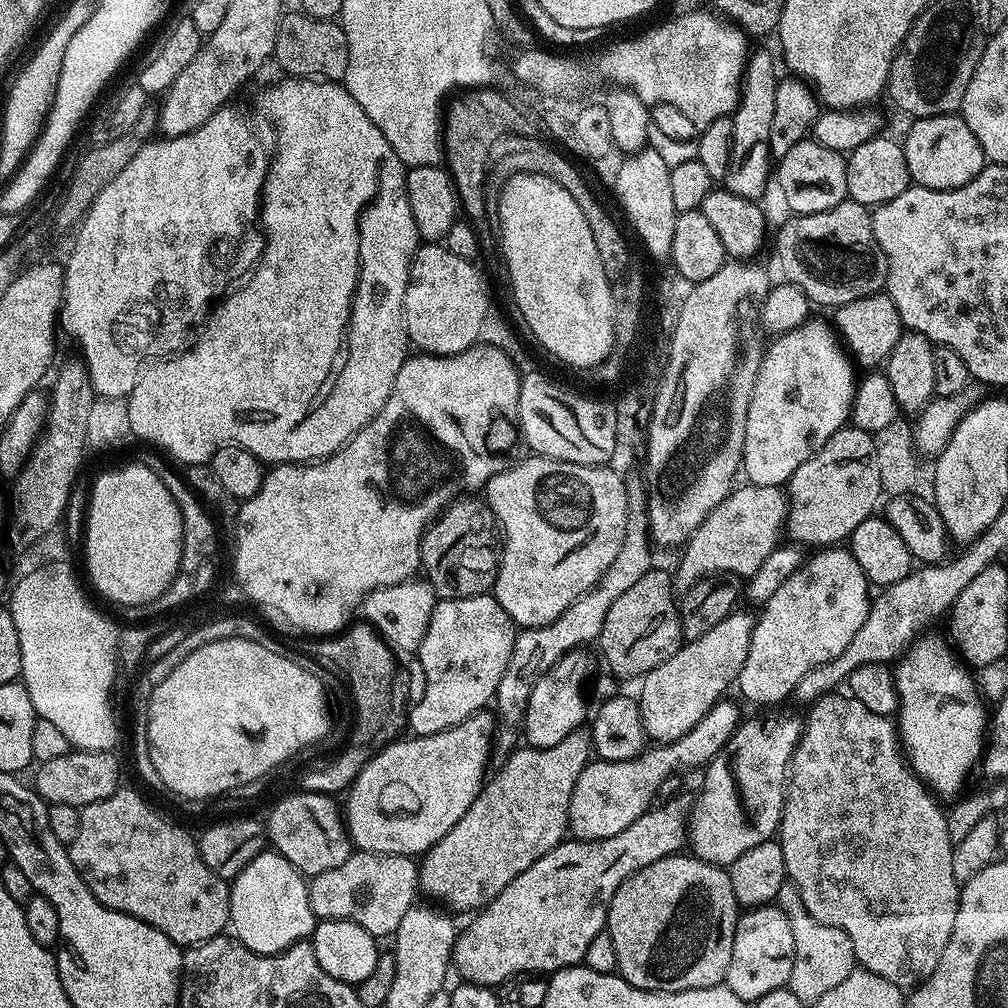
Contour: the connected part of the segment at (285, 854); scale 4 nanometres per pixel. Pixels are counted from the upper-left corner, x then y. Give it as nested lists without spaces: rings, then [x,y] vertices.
[[[298,790],[293,796],[282,797],[268,812],[266,836],[271,847],[305,878],[326,874],[326,870],[342,866],[353,854],[348,825],[344,822],[341,805],[335,802],[331,795]]]

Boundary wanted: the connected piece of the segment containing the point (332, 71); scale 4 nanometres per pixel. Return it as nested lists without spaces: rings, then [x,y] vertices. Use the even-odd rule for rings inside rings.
[[[299,10],[281,15],[276,31],[275,63],[285,68],[292,78],[319,78],[333,82],[343,81],[348,65],[346,34],[336,20],[318,20]]]

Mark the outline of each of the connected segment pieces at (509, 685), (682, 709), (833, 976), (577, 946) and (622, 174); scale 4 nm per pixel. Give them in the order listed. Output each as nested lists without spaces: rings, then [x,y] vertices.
[[[629,479],[628,486],[628,517],[626,518],[626,538],[622,542],[622,550],[618,550],[618,558],[610,562],[610,570],[602,574],[600,581],[590,590],[579,596],[568,609],[554,622],[541,628],[525,628],[517,631],[516,641],[510,650],[510,662],[506,662],[506,670],[502,670],[502,678],[498,682],[498,690],[494,697],[494,712],[502,723],[494,733],[494,748],[497,753],[507,754],[517,747],[517,725],[523,721],[526,706],[530,698],[530,690],[534,690],[534,682],[554,666],[554,662],[561,660],[568,652],[583,649],[583,644],[599,641],[602,622],[606,622],[606,613],[610,606],[642,574],[651,572],[654,567],[652,551],[654,545],[648,535],[648,491],[644,488],[643,479]]]
[[[733,610],[714,630],[706,630],[702,638],[681,643],[680,649],[662,666],[642,677],[638,703],[645,737],[657,745],[669,744],[685,736],[716,703],[728,687],[735,685],[750,650],[750,638],[756,625],[753,613]]]
[[[785,884],[776,899],[777,907],[787,914],[790,928],[793,931],[795,942],[794,969],[788,979],[788,987],[799,1001],[805,1006],[815,1005],[818,998],[829,993],[838,986],[843,979],[856,967],[856,955],[853,943],[847,937],[846,932],[837,927],[826,926],[818,923],[814,917],[804,908],[801,896],[791,884]]]
[[[668,800],[661,808],[659,808],[659,806],[653,806],[649,808],[648,811],[643,812],[630,827],[626,830],[622,830],[622,834],[614,834],[614,838],[606,838],[605,840],[577,840],[575,838],[565,838],[561,840],[558,846],[554,846],[554,850],[542,854],[542,858],[538,858],[534,862],[534,866],[522,870],[522,874],[518,874],[518,878],[514,878],[514,882],[510,882],[510,886],[506,886],[506,890],[502,890],[502,894],[498,894],[489,904],[485,904],[483,908],[479,909],[479,911],[471,917],[473,920],[470,921],[465,928],[463,925],[462,931],[456,937],[456,944],[452,948],[451,963],[454,965],[455,971],[457,968],[457,970],[464,975],[461,977],[463,977],[467,983],[500,986],[503,985],[504,981],[519,977],[521,974],[551,974],[560,971],[562,968],[571,968],[579,965],[581,961],[583,961],[590,942],[594,942],[594,938],[598,938],[598,934],[605,931],[608,922],[608,907],[614,898],[614,894],[618,890],[618,886],[622,886],[622,882],[626,882],[628,876],[633,876],[638,870],[650,866],[650,862],[658,862],[667,856],[677,855],[677,853],[685,847],[686,825],[689,815],[689,801]]]
[[[645,146],[625,155],[623,159],[616,168],[616,196],[624,207],[624,216],[640,235],[650,255],[667,257],[672,251],[678,215],[674,206],[674,193],[670,190],[672,169],[666,166],[662,154],[658,154],[655,146]]]

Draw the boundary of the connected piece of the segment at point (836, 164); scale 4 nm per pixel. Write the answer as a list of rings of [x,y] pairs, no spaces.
[[[805,138],[800,140],[786,154],[779,157],[774,168],[774,184],[780,187],[784,195],[784,204],[789,213],[805,216],[806,214],[818,214],[822,210],[830,210],[838,206],[846,199],[848,187],[846,186],[846,160],[843,155],[826,146],[822,146],[817,140]]]

